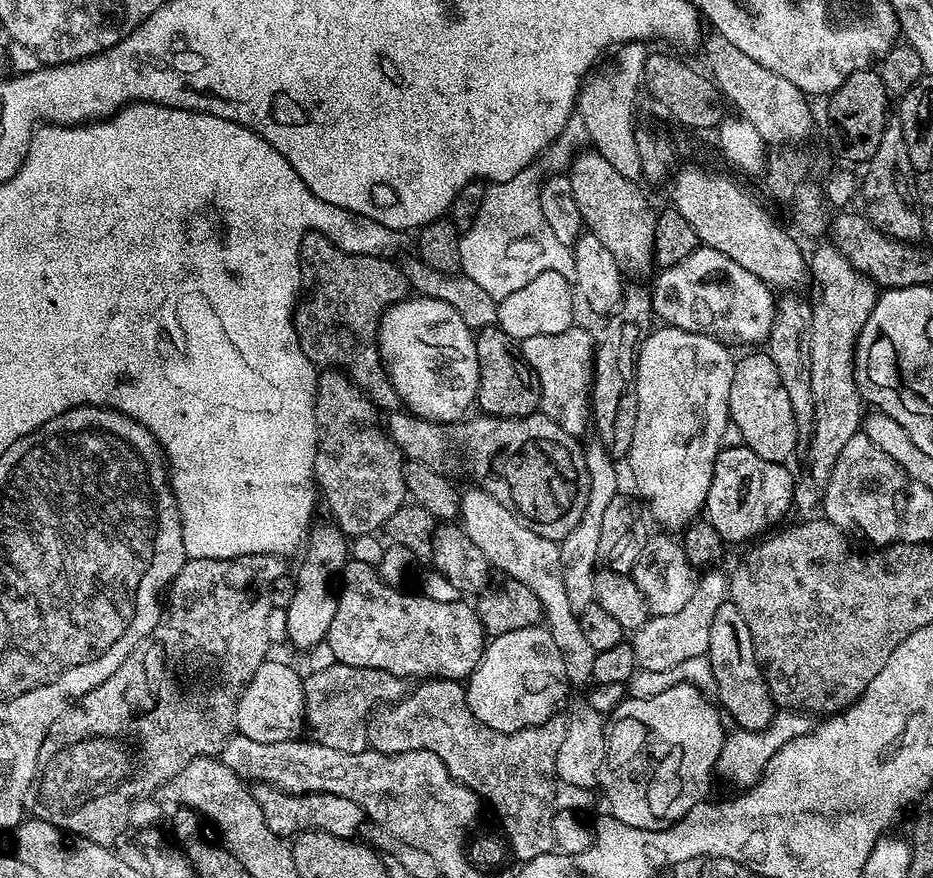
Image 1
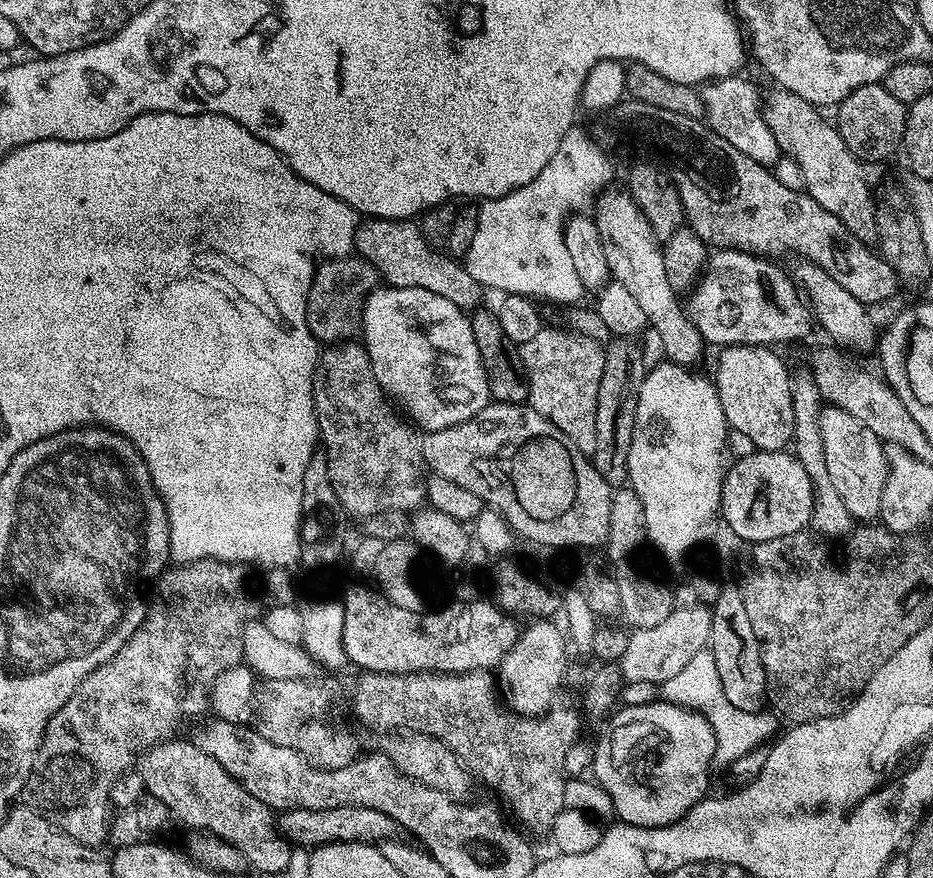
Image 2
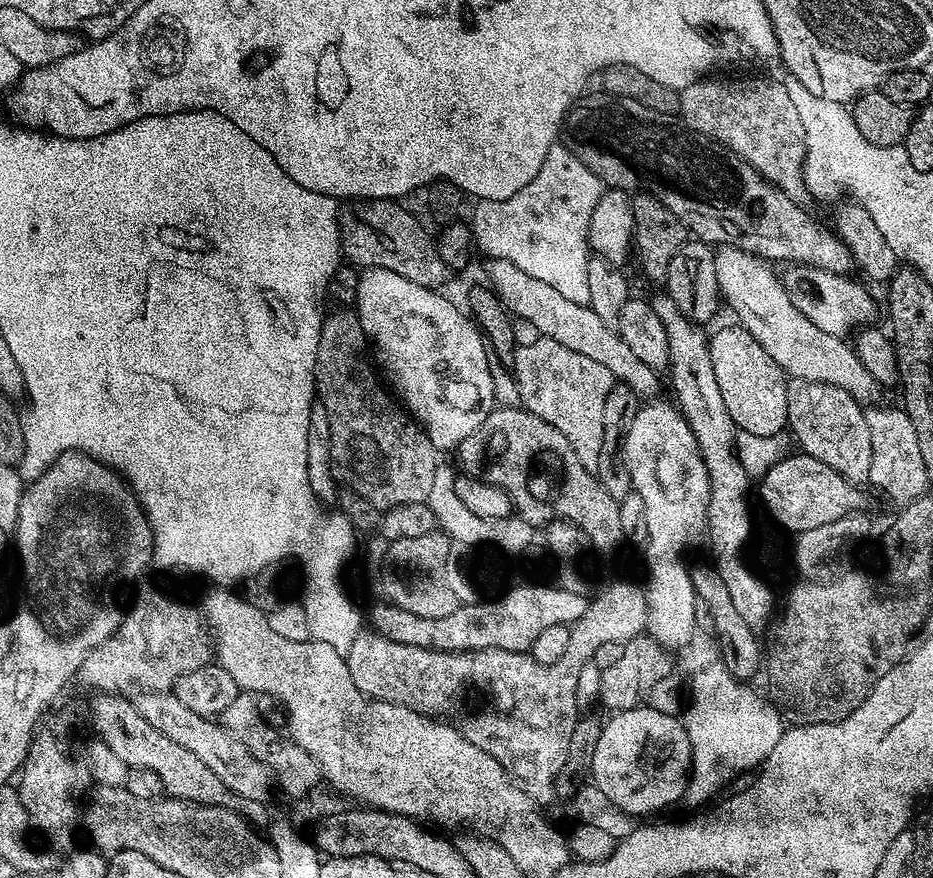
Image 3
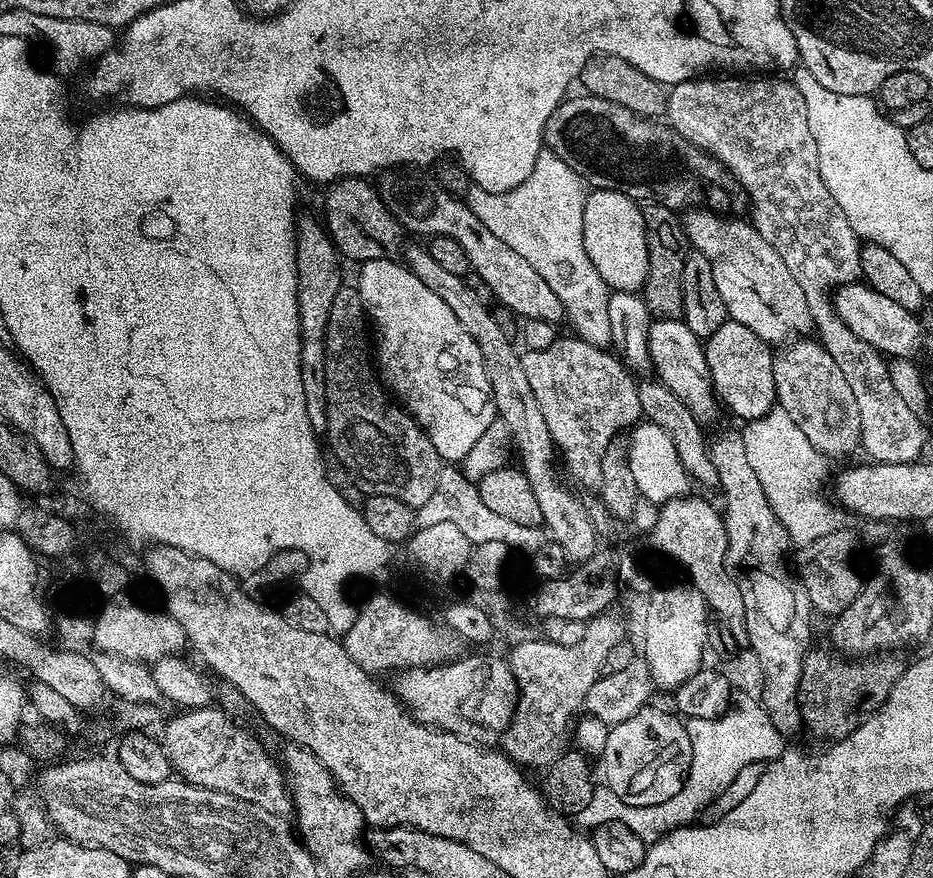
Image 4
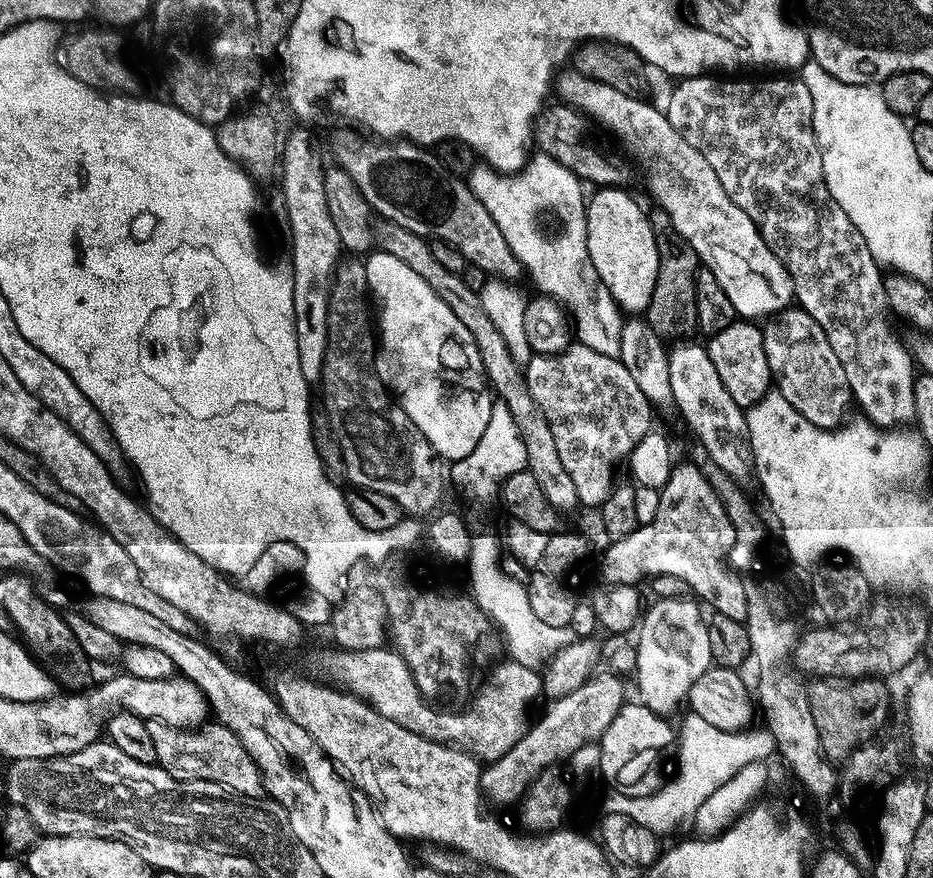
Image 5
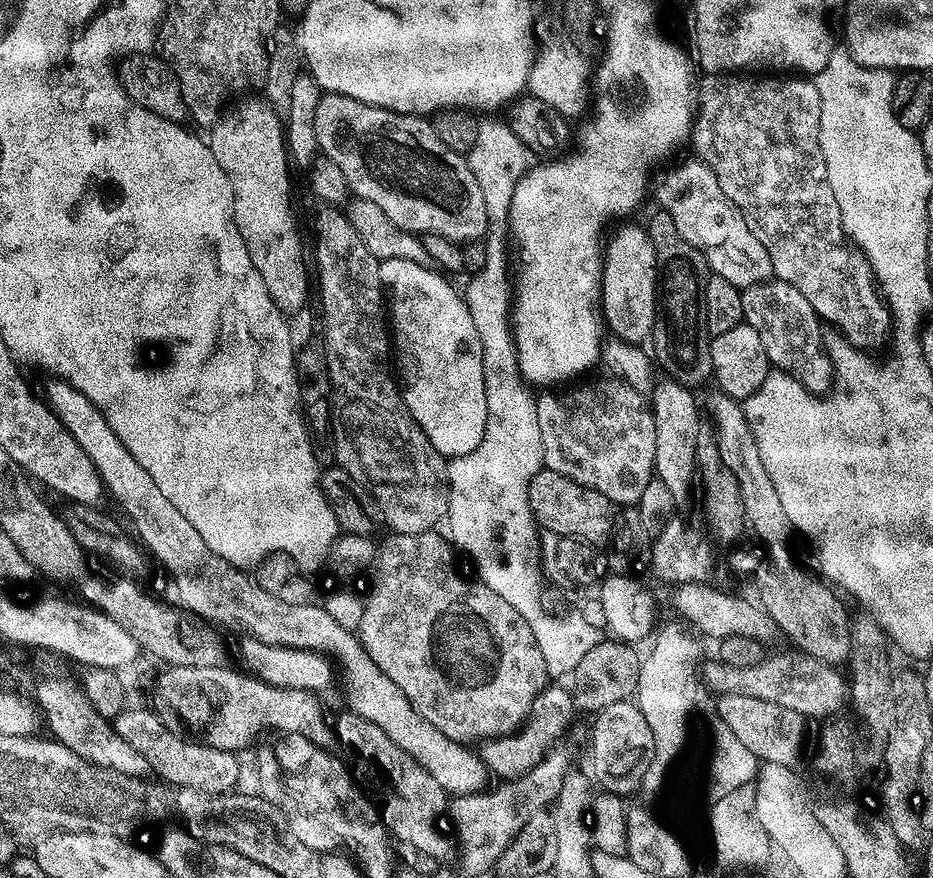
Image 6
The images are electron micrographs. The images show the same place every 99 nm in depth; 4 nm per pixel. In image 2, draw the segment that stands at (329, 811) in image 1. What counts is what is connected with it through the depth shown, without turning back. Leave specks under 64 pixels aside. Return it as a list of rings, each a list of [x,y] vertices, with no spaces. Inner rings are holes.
[[[345,804],[324,810],[285,808],[279,813],[278,827],[283,839],[304,850],[311,850],[319,844],[330,842],[362,842],[379,845],[381,840],[395,840],[398,836],[398,825],[394,818],[382,814],[382,810],[370,810],[366,806]]]

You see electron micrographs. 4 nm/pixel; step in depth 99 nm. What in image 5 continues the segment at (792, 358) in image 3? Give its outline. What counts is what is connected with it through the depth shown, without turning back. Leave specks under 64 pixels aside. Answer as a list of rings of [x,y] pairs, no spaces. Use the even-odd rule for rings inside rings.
[[[579,70],[562,72],[554,80],[555,95],[557,92],[560,95],[557,97],[569,108],[577,108],[579,112],[591,118],[597,125],[603,126],[609,133],[612,131],[628,147],[627,155],[636,156],[641,170],[644,171],[648,192],[656,199],[655,207],[670,214],[670,222],[675,232],[682,238],[686,238],[686,242],[690,242],[690,246],[698,254],[701,265],[712,272],[714,278],[718,278],[718,286],[726,290],[726,298],[730,298],[730,306],[734,306],[737,317],[770,318],[789,307],[794,300],[792,276],[784,269],[783,262],[770,250],[770,246],[766,246],[762,234],[754,226],[746,210],[741,210],[739,206],[734,206],[734,202],[730,202],[730,194],[722,190],[722,182],[718,182],[718,174],[714,174],[710,162],[706,162],[704,155],[688,141],[687,137],[679,134],[678,130],[670,124],[665,113],[660,108],[658,110],[654,105],[647,104],[639,95],[622,94],[621,91],[614,90],[613,86],[604,85]]]

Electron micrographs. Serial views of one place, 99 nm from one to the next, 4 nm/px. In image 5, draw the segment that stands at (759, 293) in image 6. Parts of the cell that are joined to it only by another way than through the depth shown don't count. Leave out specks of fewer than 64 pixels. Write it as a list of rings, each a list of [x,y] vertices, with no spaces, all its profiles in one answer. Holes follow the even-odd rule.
[[[789,306],[777,312],[763,325],[766,358],[774,377],[774,388],[806,418],[819,428],[838,428],[849,415],[848,404],[853,403],[850,382],[846,382],[846,370],[838,362],[838,354],[830,347],[826,330],[810,318],[810,314],[799,306]]]

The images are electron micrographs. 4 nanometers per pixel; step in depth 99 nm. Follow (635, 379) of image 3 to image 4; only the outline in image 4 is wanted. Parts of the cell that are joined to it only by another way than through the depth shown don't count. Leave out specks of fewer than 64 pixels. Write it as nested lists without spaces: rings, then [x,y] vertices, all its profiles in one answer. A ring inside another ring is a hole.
[[[458,202],[442,204],[442,210],[438,206],[438,210],[430,214],[420,224],[420,228],[422,228],[422,238],[430,238],[430,230],[434,230],[434,237],[436,237],[436,230],[438,230],[438,237],[458,242],[458,245],[465,250],[471,271],[480,275],[482,282],[490,286],[493,297],[497,301],[501,300],[514,315],[525,316],[523,319],[528,322],[544,320],[553,326],[559,325],[559,320],[565,319],[562,302],[558,294],[550,290],[546,278],[542,278],[542,274],[538,274],[538,270],[534,270],[534,266],[530,266],[530,262],[526,262],[526,258],[522,258],[518,250],[510,250],[510,246],[506,246],[502,238],[494,238],[494,234],[490,234],[490,230],[482,226],[480,219],[470,214],[469,208],[462,210]],[[659,378],[651,379],[641,379],[636,385],[643,419],[649,424],[666,430],[670,442],[674,442],[674,450],[678,450],[678,462],[682,462],[689,479],[692,479],[695,483],[697,481],[706,488],[717,489],[720,485],[720,475],[710,457],[708,440],[704,438],[702,428],[696,418],[698,416],[695,411],[684,404],[682,398],[678,398],[678,394],[670,391]]]

